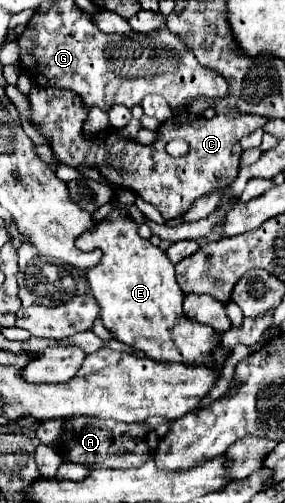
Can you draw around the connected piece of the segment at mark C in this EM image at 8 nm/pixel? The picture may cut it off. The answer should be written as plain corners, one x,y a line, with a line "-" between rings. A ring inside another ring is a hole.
34,87
28,99
32,105
32,121
40,125
40,133
52,141
52,151
62,163
68,163
72,167
80,163
88,167
98,167
106,179
136,191
144,201
152,203
164,219
182,217
198,197
226,189
238,175
238,165
242,157
240,139
248,137
254,129
266,123
266,119
260,115
226,113
206,119
194,113
176,113
176,117
170,117
160,125
156,141
146,147
136,143
134,139
116,137
116,133
82,137
86,111
82,99
70,89
-
174,137
184,137
184,141
188,141
190,145
188,155
182,159
174,159
166,153
166,143

